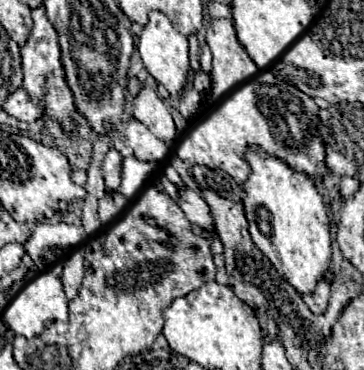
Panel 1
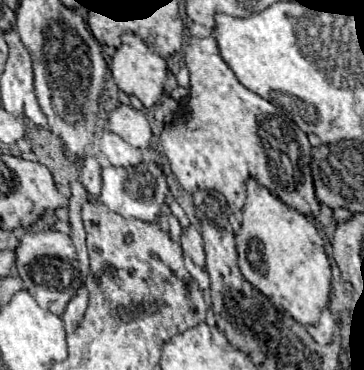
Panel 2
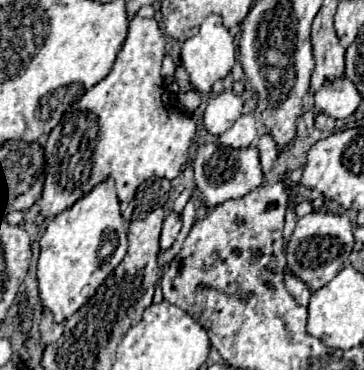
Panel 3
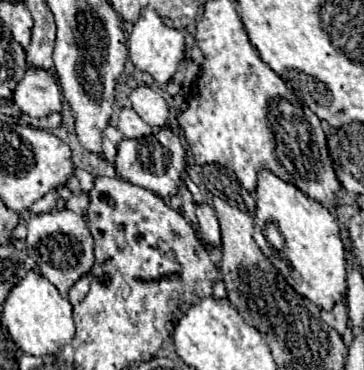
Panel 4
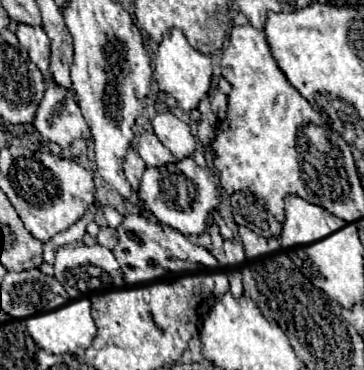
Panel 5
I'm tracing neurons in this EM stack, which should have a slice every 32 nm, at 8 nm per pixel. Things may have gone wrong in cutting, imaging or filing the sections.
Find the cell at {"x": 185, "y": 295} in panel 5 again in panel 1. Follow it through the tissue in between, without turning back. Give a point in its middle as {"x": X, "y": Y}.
{"x": 133, "y": 253}

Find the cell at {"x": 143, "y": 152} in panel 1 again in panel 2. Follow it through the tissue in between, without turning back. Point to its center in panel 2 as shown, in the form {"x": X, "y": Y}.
{"x": 114, "y": 148}

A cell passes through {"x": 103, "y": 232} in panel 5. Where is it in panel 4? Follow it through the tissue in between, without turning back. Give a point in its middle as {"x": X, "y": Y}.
{"x": 79, "y": 204}

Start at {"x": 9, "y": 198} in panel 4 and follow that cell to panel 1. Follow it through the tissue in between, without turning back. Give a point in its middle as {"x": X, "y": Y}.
{"x": 28, "y": 179}

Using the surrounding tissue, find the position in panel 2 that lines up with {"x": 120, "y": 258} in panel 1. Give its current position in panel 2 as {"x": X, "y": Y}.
{"x": 127, "y": 291}

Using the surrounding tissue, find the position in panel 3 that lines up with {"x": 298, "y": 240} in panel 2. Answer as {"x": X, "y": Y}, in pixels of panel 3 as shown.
{"x": 65, "y": 236}

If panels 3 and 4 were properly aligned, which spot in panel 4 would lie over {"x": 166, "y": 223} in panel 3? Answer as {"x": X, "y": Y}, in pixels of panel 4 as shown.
{"x": 210, "y": 210}

